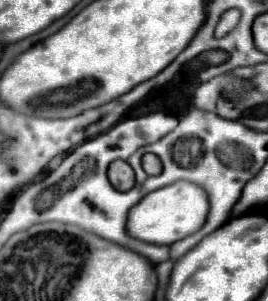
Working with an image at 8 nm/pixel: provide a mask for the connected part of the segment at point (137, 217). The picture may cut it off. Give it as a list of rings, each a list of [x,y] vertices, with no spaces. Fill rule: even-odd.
[[[178,180],[170,186],[150,192],[148,196],[144,196],[142,204],[136,204],[130,210],[128,234],[138,240],[150,242],[150,244],[166,244],[168,246],[168,244],[174,244],[178,240],[184,240],[186,236],[198,232],[206,222],[208,210],[210,210],[210,202],[208,202],[206,190],[188,180]]]

